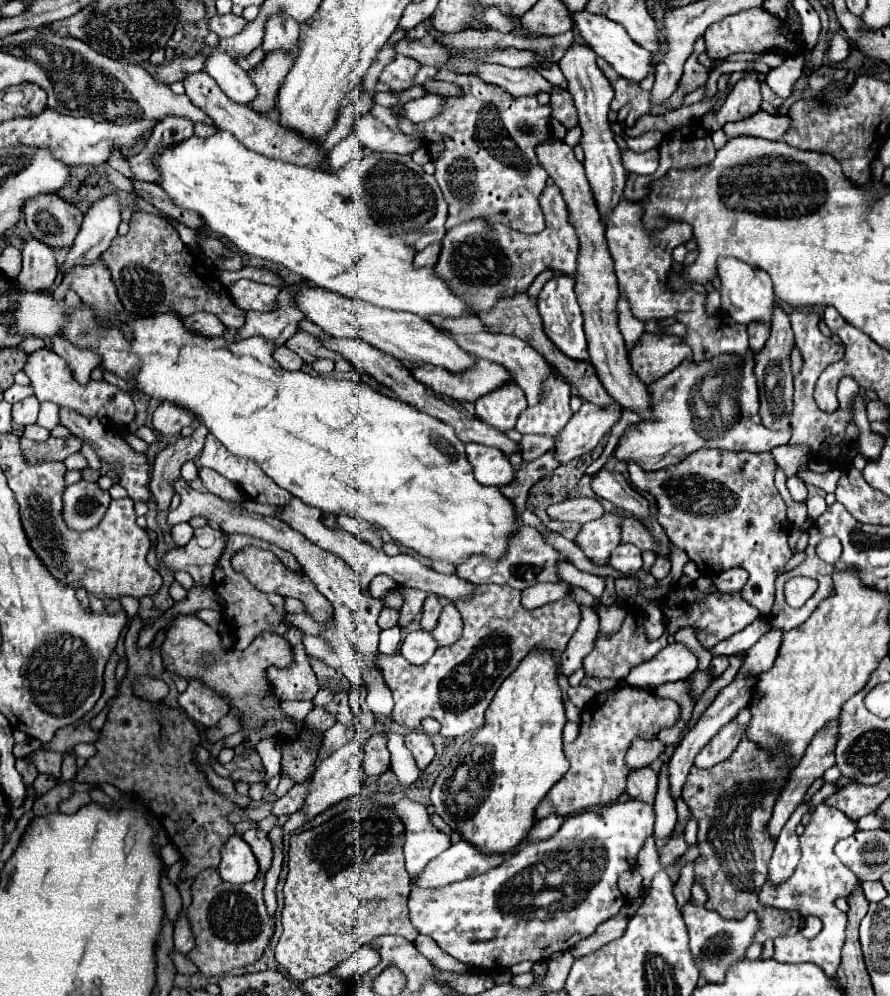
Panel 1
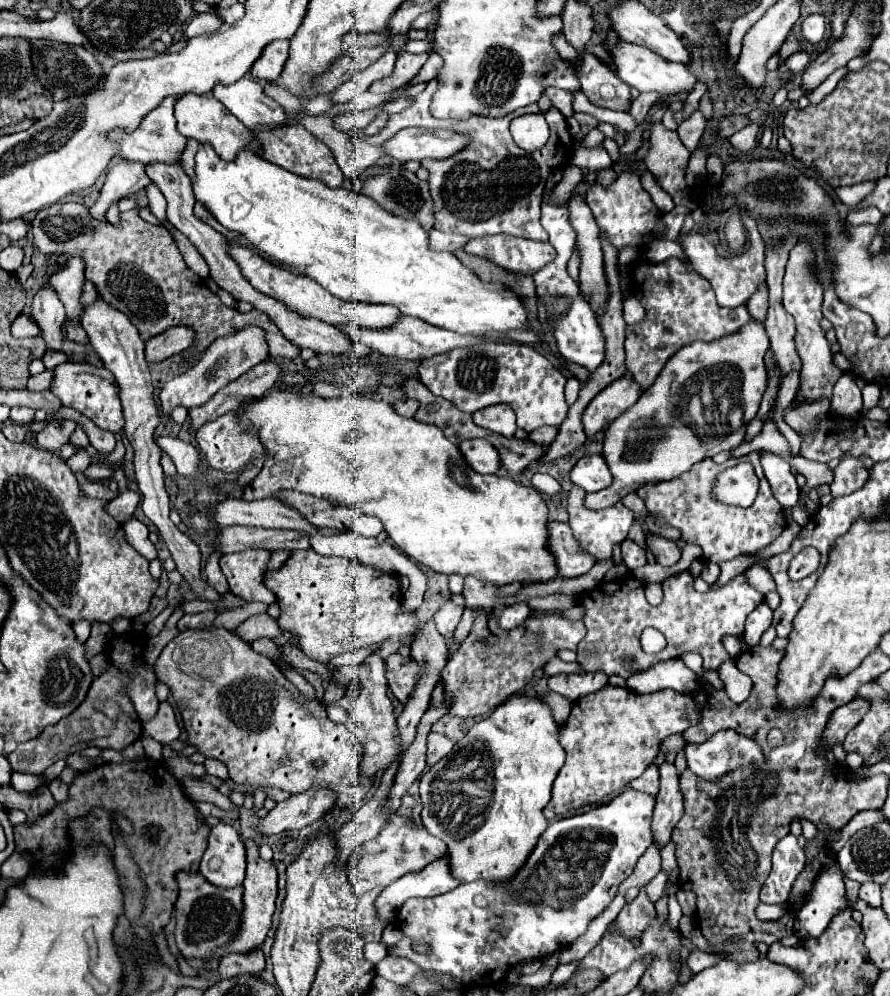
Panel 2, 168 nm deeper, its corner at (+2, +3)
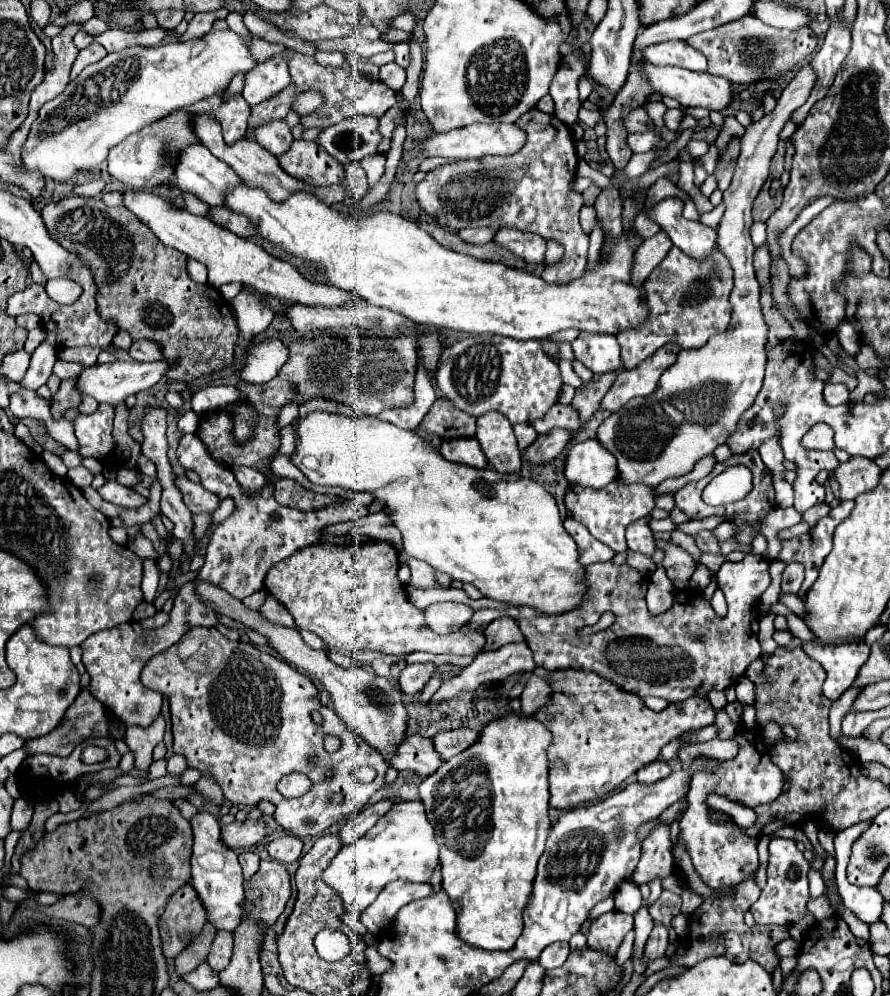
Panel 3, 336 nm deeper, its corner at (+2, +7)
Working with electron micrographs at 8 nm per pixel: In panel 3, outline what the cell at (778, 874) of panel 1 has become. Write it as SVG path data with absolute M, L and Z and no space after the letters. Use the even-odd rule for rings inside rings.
M774 837L770 841L770 859L768 859L768 883L760 893L760 899L752 905L750 913L754 921L760 925L776 923L776 925L794 925L806 911L808 903L808 869L810 863L798 851L794 839Z

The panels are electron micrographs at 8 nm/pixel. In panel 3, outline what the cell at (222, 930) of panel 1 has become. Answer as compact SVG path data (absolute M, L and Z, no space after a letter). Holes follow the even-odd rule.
M182 885L168 901L166 911L160 919L160 935L164 941L164 955L168 959L180 955L208 923L204 905L196 897L192 885Z

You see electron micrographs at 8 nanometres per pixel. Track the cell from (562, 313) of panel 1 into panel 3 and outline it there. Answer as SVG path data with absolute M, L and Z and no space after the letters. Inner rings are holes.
M580 333L572 341L572 349L576 359L592 373L622 369L620 345L616 337L608 337L608 333Z

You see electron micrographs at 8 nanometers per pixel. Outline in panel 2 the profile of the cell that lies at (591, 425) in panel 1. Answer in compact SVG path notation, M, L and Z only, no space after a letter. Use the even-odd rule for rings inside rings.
M616 379L602 393L598 393L584 411L586 435L596 435L602 427L610 425L618 415L632 407L642 395L642 387L634 379Z

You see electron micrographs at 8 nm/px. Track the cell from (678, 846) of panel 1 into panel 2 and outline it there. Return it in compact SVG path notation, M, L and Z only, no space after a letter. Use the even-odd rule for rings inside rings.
M662 871L648 887L646 887L646 893L648 893L648 899L652 901L652 903L656 903L662 895L664 895L664 883L666 883L666 873Z

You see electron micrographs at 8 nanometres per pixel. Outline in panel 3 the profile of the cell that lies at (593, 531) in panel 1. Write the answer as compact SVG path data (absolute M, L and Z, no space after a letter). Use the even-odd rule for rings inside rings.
M612 481L610 485L602 489L590 489L590 487L580 487L574 485L566 491L566 509L572 513L572 519L580 521L592 537L602 541L614 551L626 551L626 539L624 539L624 529L646 515L654 509L654 495L652 487L648 485L624 485L620 481Z

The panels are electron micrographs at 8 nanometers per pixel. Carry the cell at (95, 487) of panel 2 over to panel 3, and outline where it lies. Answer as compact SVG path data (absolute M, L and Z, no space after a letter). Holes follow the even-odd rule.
M106 481L100 489L98 489L100 497L110 501L110 503L116 503L116 505L122 505L122 507L130 507L130 509L138 509L140 505L146 503L146 497L138 495L134 489L130 487L124 487L116 481Z

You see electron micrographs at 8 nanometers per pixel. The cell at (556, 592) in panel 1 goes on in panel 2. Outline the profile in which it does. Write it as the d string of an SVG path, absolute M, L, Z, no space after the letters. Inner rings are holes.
M516 603L500 613L498 625L500 625L500 629L510 631L510 629L518 627L520 623L524 623L528 619L528 615L530 615L530 607L526 603Z

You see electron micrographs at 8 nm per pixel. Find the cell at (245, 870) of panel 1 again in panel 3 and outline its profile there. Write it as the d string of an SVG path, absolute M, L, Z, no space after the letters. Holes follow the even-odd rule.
M198 813L192 821L194 831L194 855L192 855L192 885L198 891L198 897L202 899L208 921L214 923L220 931L234 931L240 923L242 909L240 903L244 899L244 887L242 887L242 867L238 861L238 853L222 843L220 835L220 821L210 813Z

